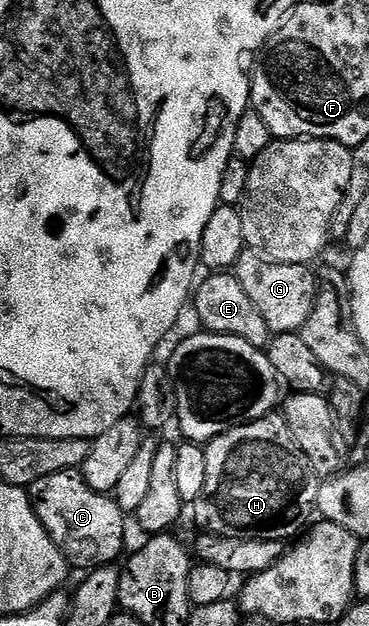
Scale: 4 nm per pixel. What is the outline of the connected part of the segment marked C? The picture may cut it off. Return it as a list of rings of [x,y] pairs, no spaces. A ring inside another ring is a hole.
[[[77,470],[47,474],[30,484],[27,491],[43,530],[74,569],[92,570],[114,563],[125,544],[127,514],[112,495],[91,490]]]

